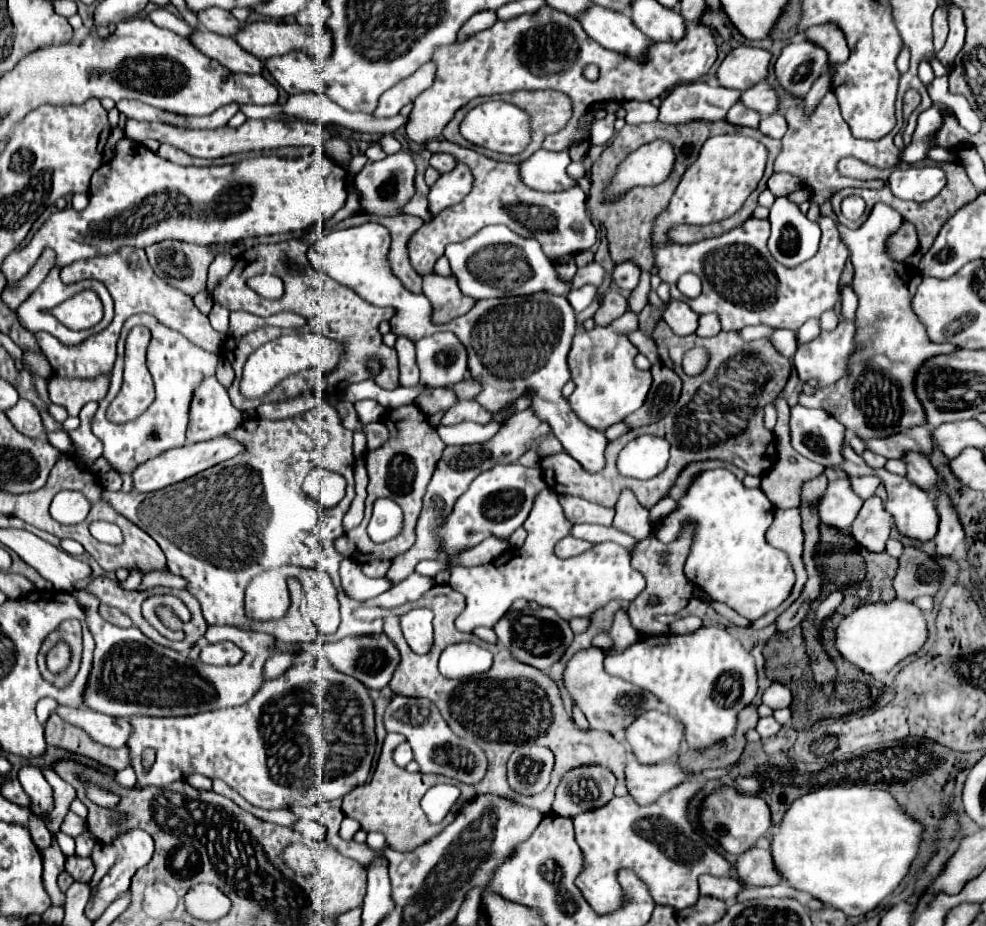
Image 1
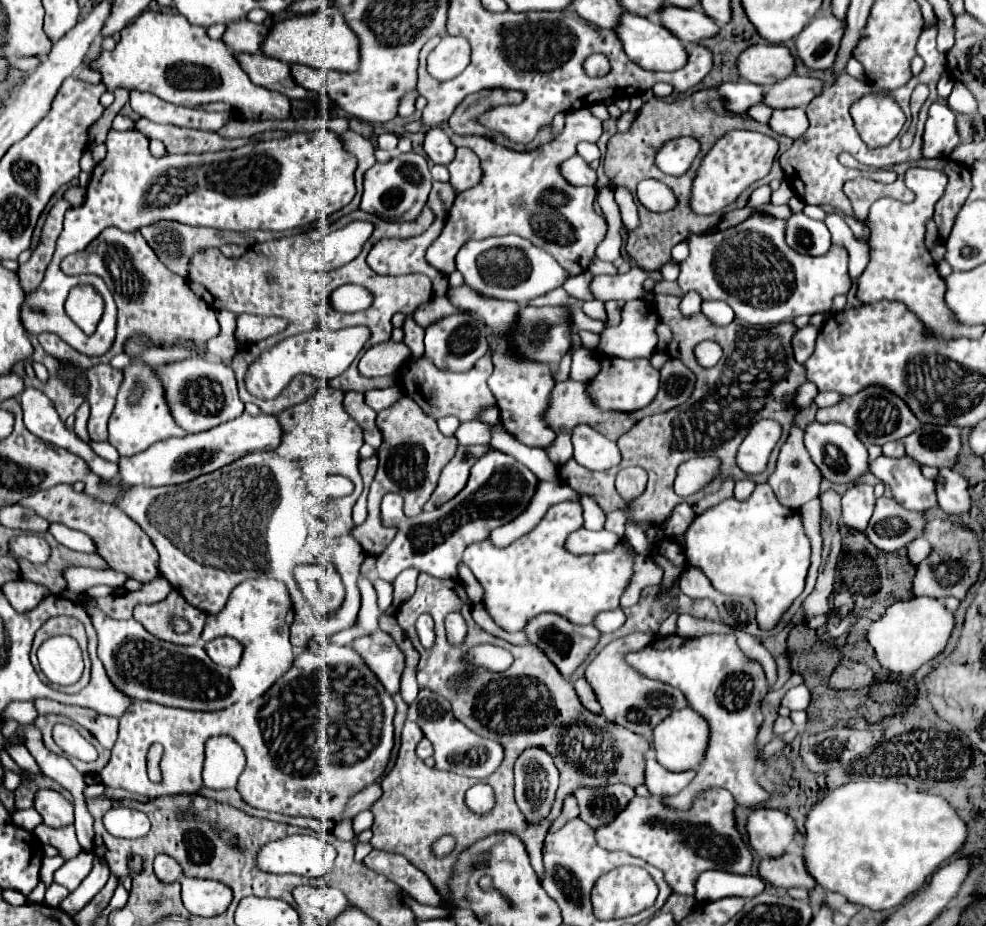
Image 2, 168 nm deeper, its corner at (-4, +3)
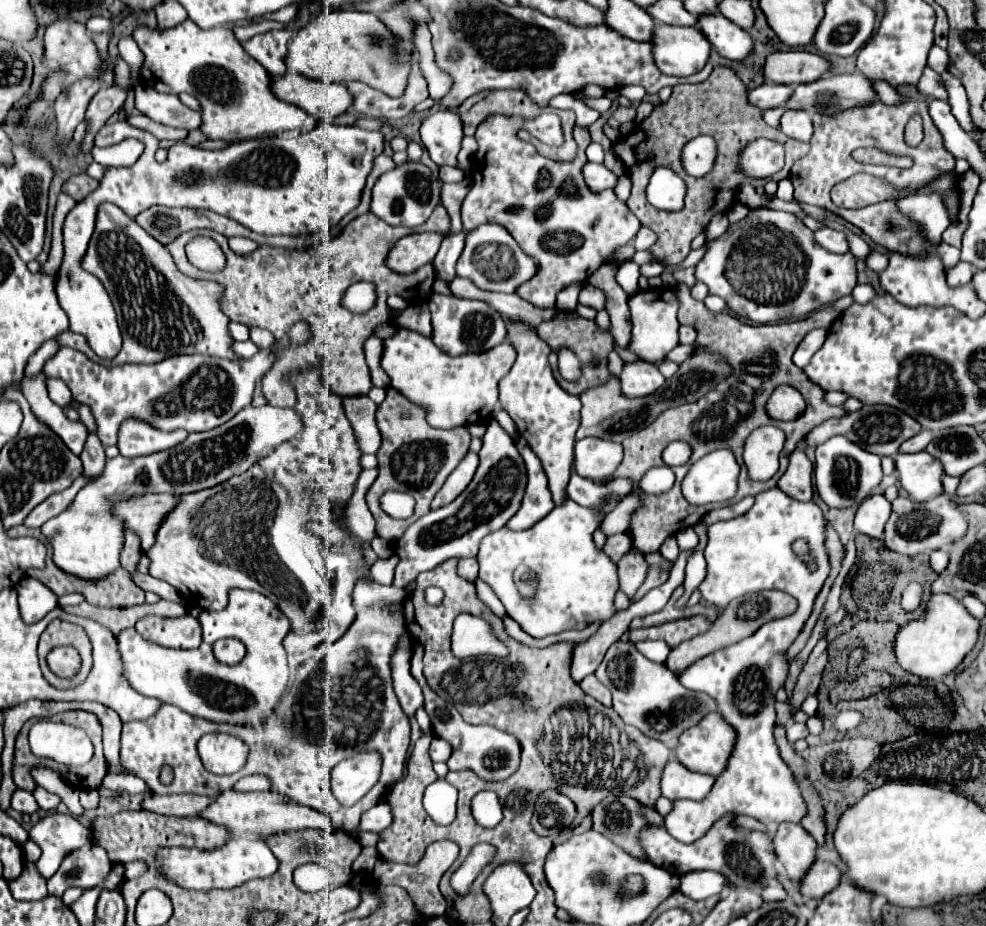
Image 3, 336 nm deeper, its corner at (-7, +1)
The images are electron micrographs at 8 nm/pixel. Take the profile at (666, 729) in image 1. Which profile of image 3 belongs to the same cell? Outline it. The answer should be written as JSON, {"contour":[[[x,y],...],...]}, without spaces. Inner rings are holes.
{"contour":[[[708,714],[700,724],[680,736],[674,754],[686,768],[718,776],[732,756],[734,742],[736,730],[720,714]]]}

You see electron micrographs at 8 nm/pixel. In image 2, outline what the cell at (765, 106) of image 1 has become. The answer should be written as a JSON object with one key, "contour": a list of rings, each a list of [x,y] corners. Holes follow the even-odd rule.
{"contour":[[[787,76],[785,80],[779,80],[773,84],[765,96],[763,104],[769,108],[795,108],[795,106],[807,106],[813,96],[817,96],[823,88],[823,82],[817,78],[801,78],[801,76]]]}

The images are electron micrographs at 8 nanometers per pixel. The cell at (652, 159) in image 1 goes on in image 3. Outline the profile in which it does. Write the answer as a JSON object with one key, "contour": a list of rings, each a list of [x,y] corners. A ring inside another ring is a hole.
{"contour":[[[696,136],[682,150],[681,162],[688,174],[704,176],[716,160],[716,142],[712,136]]]}

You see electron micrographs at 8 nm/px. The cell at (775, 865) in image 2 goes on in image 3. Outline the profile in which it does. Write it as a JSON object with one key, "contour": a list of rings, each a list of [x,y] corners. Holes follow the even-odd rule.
{"contour":[[[816,860],[814,866],[808,870],[808,874],[802,880],[802,896],[822,900],[830,890],[834,890],[840,884],[840,868],[828,860]]]}

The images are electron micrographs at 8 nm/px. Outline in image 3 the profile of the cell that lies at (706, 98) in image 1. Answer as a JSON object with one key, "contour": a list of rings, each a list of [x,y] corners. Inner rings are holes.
{"contour":[[[762,84],[754,90],[750,90],[748,98],[750,104],[758,106],[760,110],[768,110],[768,108],[778,108],[784,106],[788,102],[788,96],[792,96],[792,86],[784,86],[784,84]]]}

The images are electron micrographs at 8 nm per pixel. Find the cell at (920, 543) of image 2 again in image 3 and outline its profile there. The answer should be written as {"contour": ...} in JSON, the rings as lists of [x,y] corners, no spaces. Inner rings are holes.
{"contour":[[[938,550],[938,552],[932,552],[930,554],[930,566],[934,572],[942,574],[944,566],[948,566],[948,552],[946,550]]]}

